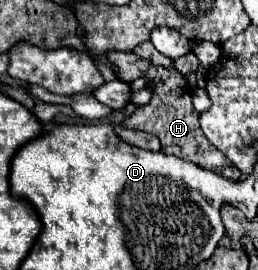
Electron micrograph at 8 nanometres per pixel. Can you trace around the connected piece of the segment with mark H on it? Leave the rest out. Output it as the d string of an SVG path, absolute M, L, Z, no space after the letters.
M109 53L107 55L109 63L115 67L115 75L123 81L133 81L141 75L151 77L155 81L155 89L153 89L153 97L149 105L139 107L125 123L125 127L129 129L139 129L139 131L147 131L151 135L155 135L161 141L161 151L165 155L175 155L179 159L191 161L199 167L205 169L227 169L227 177L229 179L239 179L239 169L235 165L231 165L231 161L219 153L203 135L203 131L199 129L199 113L193 109L191 105L191 95L187 91L187 81L183 85L183 75L177 69L163 69L157 67L145 59L139 59L135 53Z

